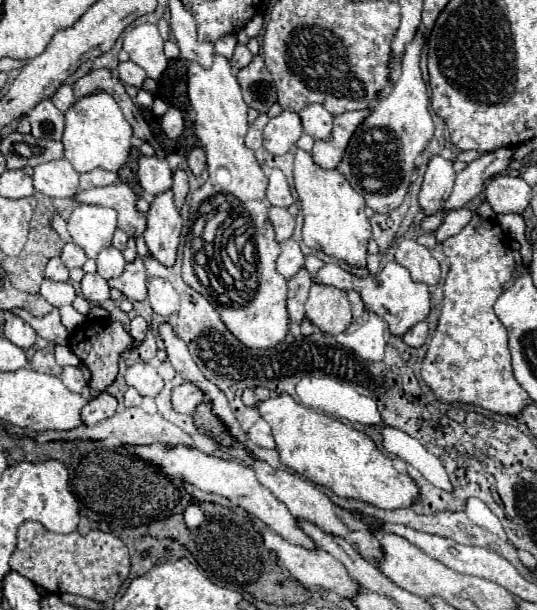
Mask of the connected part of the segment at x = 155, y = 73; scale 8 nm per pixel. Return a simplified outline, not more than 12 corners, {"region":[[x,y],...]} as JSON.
{"region":[[156,24],[126,32],[130,60],[158,80],[168,66]]}

